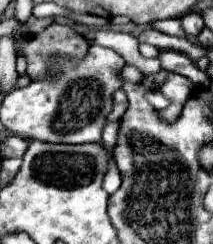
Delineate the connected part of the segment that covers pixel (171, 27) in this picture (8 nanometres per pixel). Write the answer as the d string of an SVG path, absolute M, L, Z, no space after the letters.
M176 17L176 19L166 19L166 21L154 21L152 23L154 29L160 29L162 33L170 33L170 35L178 35L178 37L184 37L188 39L186 31L182 29L182 21Z

